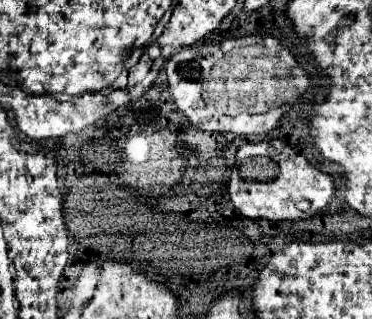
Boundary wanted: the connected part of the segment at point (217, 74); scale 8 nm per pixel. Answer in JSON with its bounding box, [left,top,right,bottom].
[165,35,311,135]

